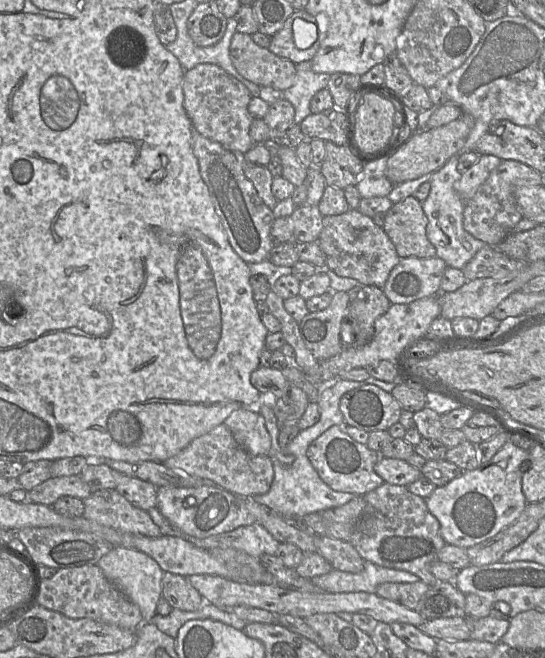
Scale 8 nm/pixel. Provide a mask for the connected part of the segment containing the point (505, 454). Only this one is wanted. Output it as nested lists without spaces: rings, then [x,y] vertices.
[[[509,440],[489,462],[482,463],[474,470],[464,471],[460,477],[448,484],[436,487],[432,494],[424,499],[428,510],[440,524],[440,534],[446,544],[467,549],[495,536],[518,519],[528,504],[522,491],[521,465],[529,462],[529,459],[529,451],[517,447]]]

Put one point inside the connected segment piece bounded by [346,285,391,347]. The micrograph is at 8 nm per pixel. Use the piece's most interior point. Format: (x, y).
(372, 302)

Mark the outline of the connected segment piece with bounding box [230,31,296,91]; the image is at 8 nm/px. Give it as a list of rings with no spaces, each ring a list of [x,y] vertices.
[[[238,31],[234,33],[230,58],[243,77],[261,87],[284,91],[295,82],[295,63],[259,46],[249,34]]]

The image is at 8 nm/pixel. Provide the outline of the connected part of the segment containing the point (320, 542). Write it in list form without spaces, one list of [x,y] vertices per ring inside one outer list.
[[[315,536],[316,552],[326,559],[333,569],[360,573],[364,569],[364,559],[349,541],[324,536]]]

